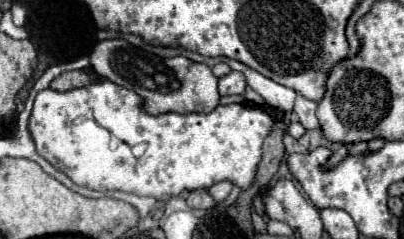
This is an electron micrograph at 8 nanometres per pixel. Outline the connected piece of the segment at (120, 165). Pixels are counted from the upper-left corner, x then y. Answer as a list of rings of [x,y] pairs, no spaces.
[[[91,67],[86,68],[98,81],[71,91],[41,91],[35,97],[29,117],[29,133],[35,149],[53,167],[59,167],[73,183],[109,191],[121,189],[133,195],[173,197],[189,189],[207,189],[219,181],[231,181],[239,189],[249,189],[255,183],[257,165],[261,161],[261,145],[271,131],[273,119],[259,107],[251,105],[219,105],[211,113],[161,113],[151,115],[143,111],[143,97],[135,91],[119,87],[99,77]]]

